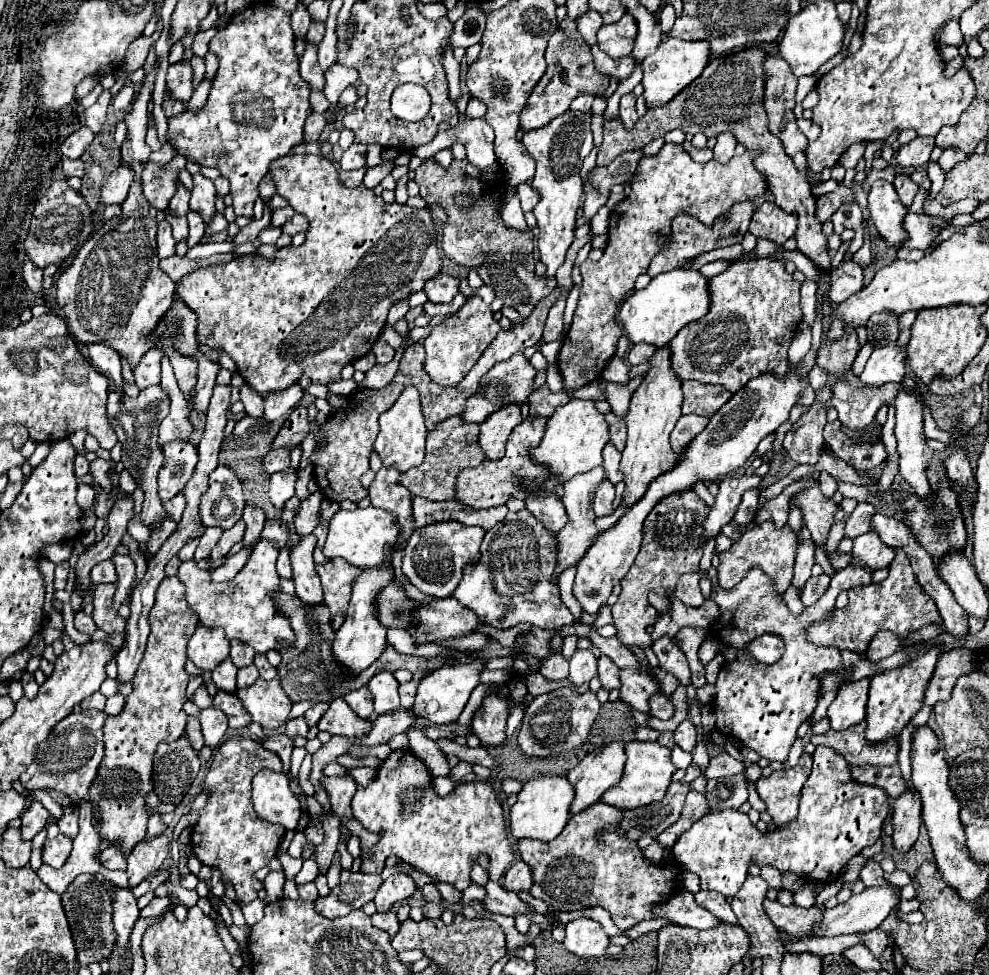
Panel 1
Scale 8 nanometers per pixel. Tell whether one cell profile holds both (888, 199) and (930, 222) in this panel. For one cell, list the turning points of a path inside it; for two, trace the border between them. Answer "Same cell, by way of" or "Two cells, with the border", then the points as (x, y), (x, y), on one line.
Two cells, with the border (904, 246), (905, 243), (909, 241), (909, 234), (907, 233), (905, 227), (903, 227), (906, 216), (909, 213)

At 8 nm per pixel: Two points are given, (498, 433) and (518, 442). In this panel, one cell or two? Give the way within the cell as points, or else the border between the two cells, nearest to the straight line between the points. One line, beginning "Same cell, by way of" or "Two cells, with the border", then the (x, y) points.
Two cells, with the border (483, 461), (501, 460), (503, 455), (505, 455), (505, 447), (510, 434), (523, 421)

